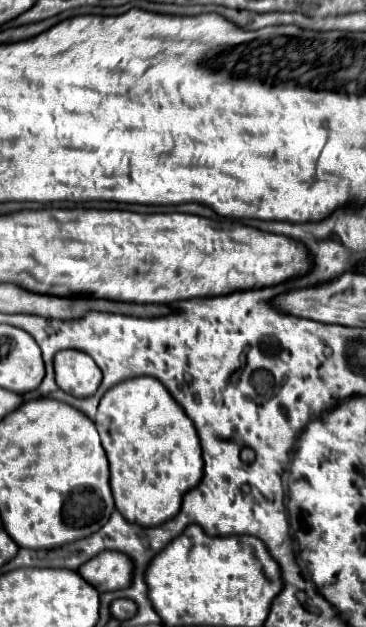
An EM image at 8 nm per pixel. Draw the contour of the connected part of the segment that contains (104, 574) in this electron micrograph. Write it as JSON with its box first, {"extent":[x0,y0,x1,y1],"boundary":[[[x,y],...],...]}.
{"extent":[79,551,133,593],"boundary":[[[105,551],[89,559],[89,563],[83,563],[79,573],[97,587],[99,593],[105,593],[129,587],[129,579],[133,579],[133,563],[119,551]]]}

